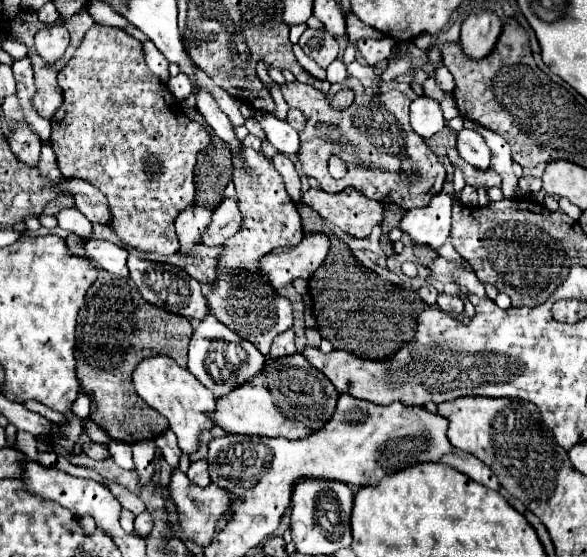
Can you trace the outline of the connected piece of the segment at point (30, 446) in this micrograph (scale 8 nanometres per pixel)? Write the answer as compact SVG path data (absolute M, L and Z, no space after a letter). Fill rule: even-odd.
M18 431L16 444L18 450L26 454L30 460L40 462L37 456L38 450L36 448L36 437L25 431Z

